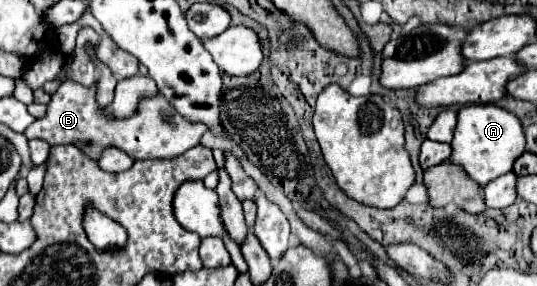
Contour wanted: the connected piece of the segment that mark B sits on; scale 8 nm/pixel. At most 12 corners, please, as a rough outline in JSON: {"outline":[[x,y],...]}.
{"outline":[[65,80],[25,136],[77,146],[91,160],[173,158],[207,124],[163,94],[129,118],[97,106],[95,84]]}

